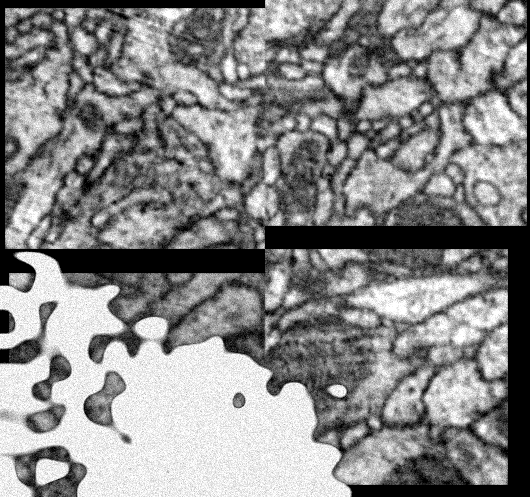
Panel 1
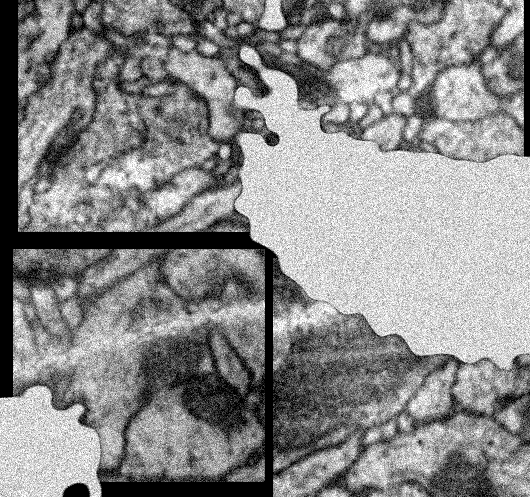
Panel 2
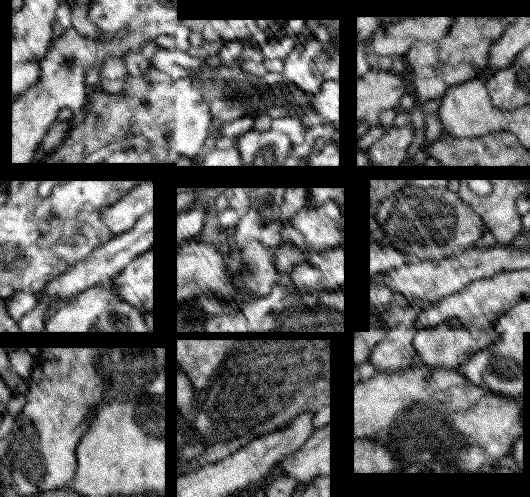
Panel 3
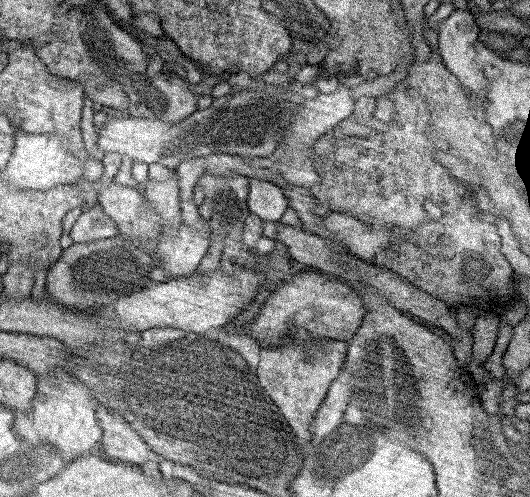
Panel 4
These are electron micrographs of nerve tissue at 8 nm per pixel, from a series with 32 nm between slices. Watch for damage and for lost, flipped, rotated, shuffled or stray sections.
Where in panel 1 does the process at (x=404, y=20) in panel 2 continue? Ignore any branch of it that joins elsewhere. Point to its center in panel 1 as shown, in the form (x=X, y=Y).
(x=450, y=28)

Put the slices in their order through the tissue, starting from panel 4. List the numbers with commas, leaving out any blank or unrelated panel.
4, 2, 3, 1

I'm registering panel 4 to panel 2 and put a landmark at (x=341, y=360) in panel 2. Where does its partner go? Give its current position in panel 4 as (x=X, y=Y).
(x=208, y=395)

